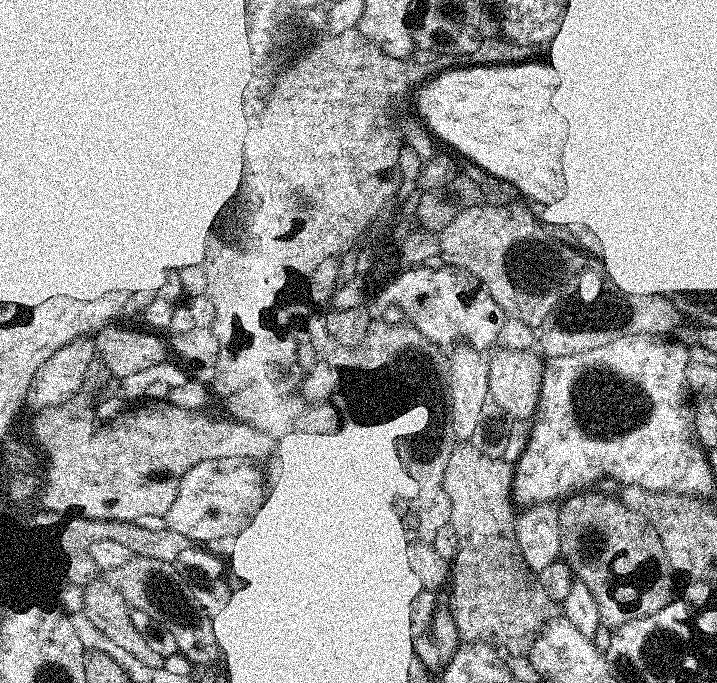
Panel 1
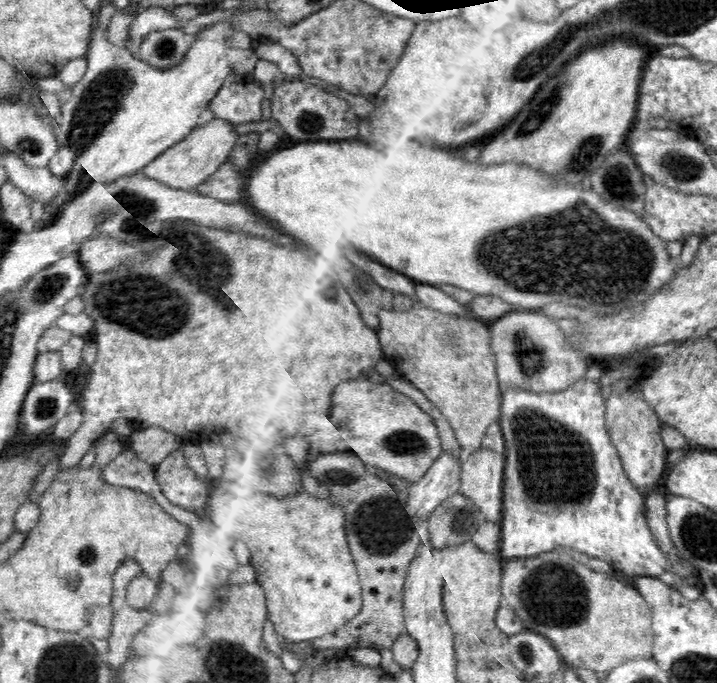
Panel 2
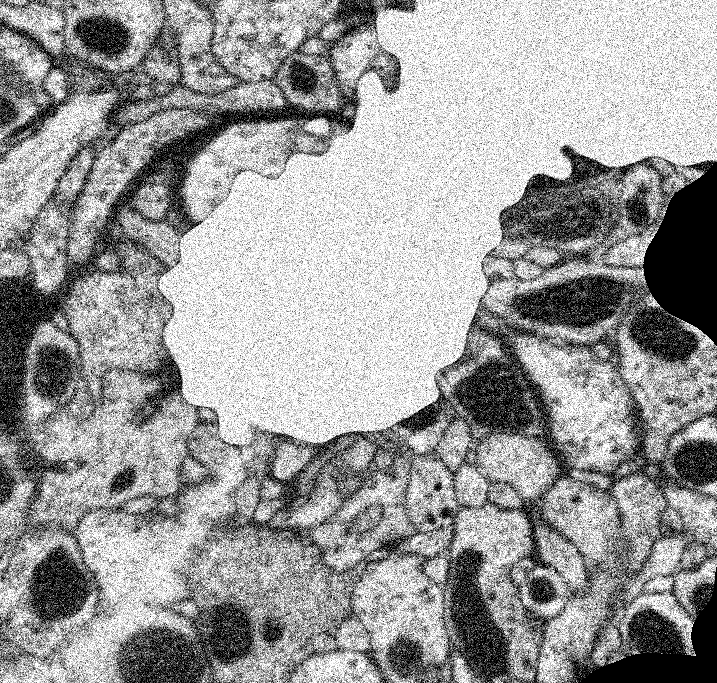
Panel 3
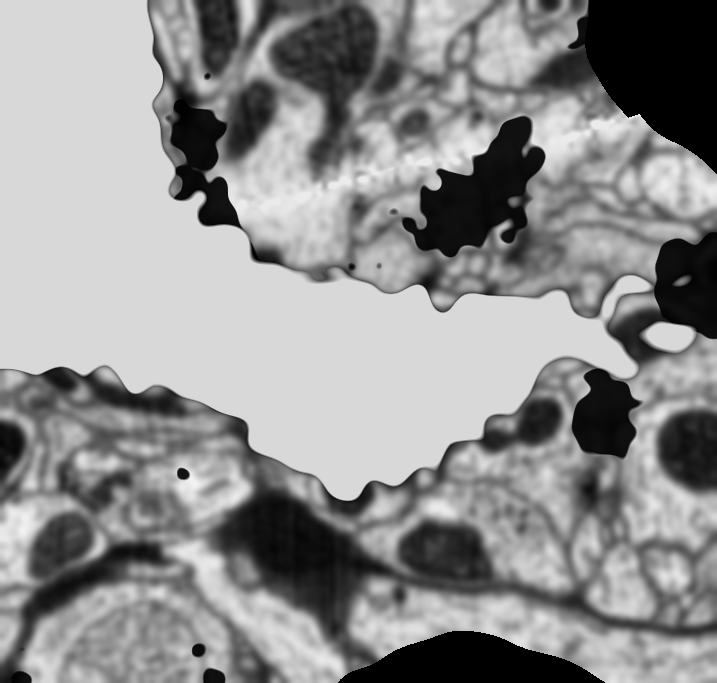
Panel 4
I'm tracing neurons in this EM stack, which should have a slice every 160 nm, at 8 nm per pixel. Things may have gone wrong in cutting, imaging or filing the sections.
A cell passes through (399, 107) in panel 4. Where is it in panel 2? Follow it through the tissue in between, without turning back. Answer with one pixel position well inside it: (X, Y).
(444, 356)

